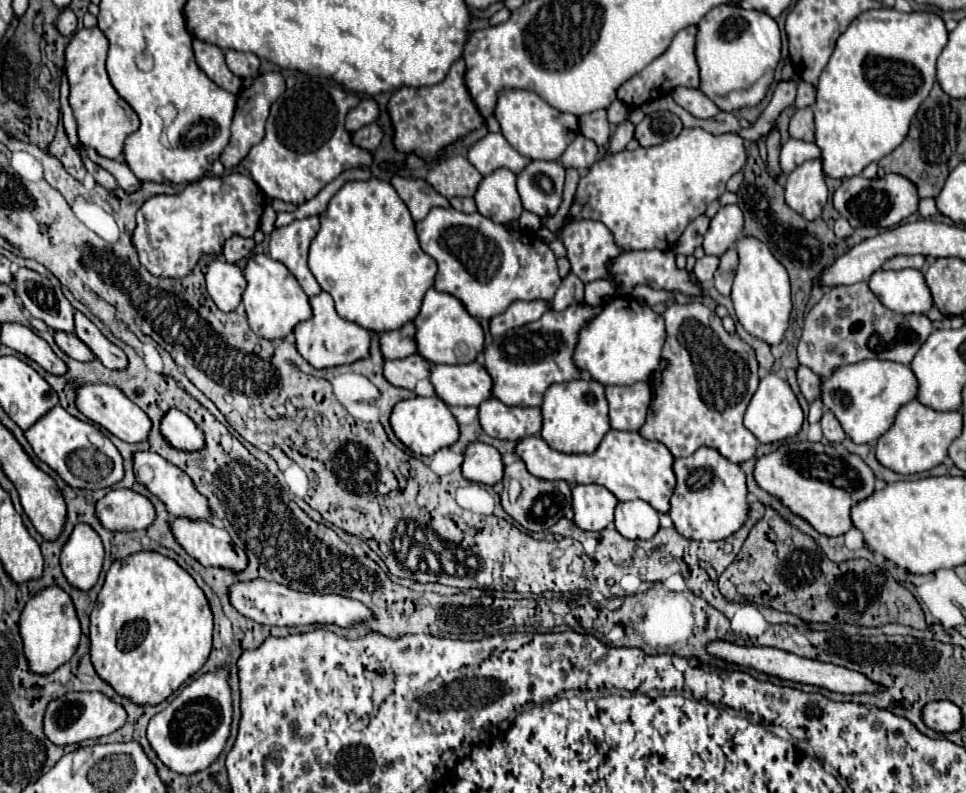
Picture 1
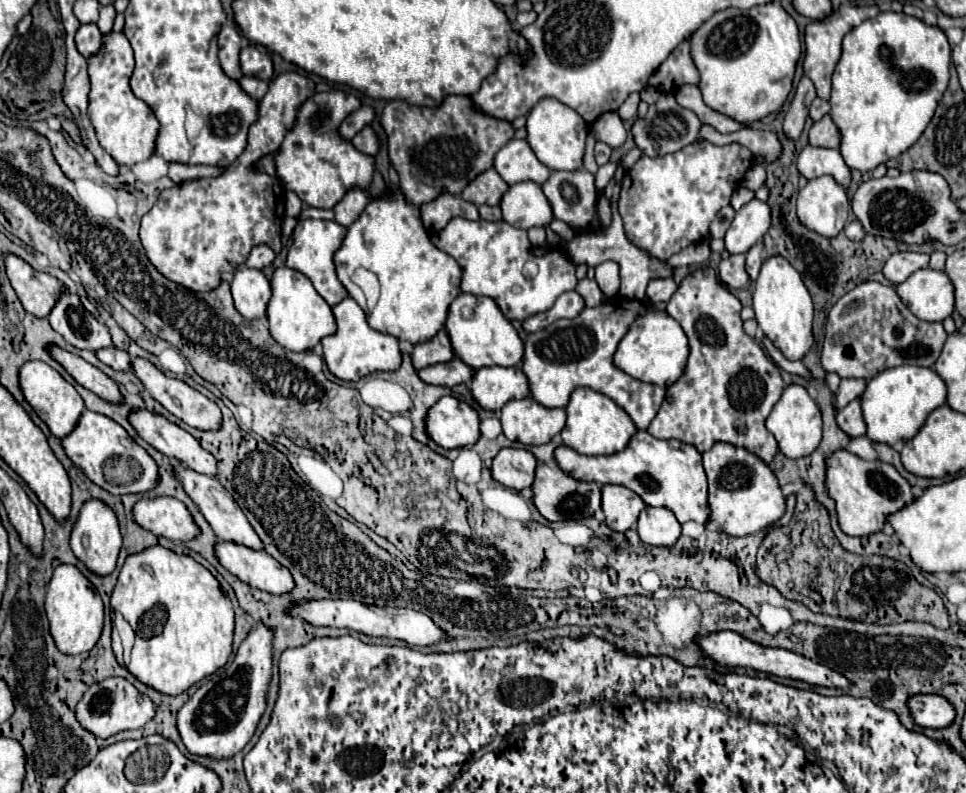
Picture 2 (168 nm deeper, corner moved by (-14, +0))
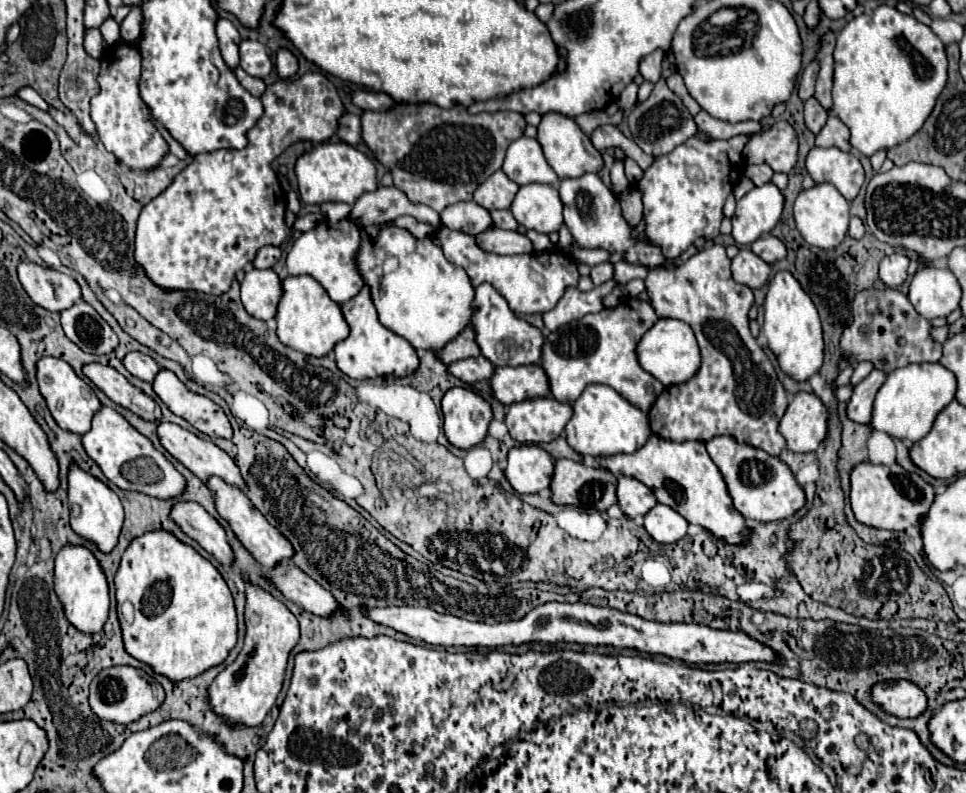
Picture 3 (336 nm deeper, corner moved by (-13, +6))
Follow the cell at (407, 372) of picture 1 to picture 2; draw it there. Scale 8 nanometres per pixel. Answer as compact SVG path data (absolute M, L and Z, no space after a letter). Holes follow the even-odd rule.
M453 359L449 363L437 363L419 371L419 377L431 385L455 387L455 385L469 385L473 381L475 369L465 365L461 359Z

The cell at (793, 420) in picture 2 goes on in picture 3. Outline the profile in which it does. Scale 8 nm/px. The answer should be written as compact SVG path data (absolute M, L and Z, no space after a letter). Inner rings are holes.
M796 393L788 403L788 409L778 425L778 431L786 439L786 445L794 453L816 451L826 437L828 413L822 401L814 393Z

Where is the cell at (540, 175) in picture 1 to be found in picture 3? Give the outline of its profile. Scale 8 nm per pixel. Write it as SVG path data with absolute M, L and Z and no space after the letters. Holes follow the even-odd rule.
M584 173L574 179L570 179L570 177L560 179L558 193L560 193L562 205L564 205L564 223L568 225L574 241L578 241L580 247L584 247L584 249L600 247L610 253L622 251L626 261L642 263L642 265L648 265L650 269L664 265L664 255L660 253L658 247L650 245L646 239L638 239L638 237L630 239L632 229L628 227L628 223L622 217L616 195L612 195L612 191L602 183L602 179L596 173Z

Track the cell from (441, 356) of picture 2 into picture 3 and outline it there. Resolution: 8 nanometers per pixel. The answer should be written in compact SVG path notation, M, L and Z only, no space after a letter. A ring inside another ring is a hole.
M470 327L462 329L462 333L458 337L454 337L448 345L444 345L438 351L438 357L446 365L454 363L454 361L460 361L460 359L466 359L466 357L476 357L476 355L480 355L480 349L474 341L474 331Z

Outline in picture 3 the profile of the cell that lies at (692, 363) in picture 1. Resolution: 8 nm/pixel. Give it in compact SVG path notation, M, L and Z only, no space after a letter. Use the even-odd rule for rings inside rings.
M714 243L692 255L676 269L652 269L646 277L646 291L658 317L680 319L692 327L702 355L702 365L698 373L686 383L666 387L652 405L648 413L652 433L672 441L696 439L702 443L710 441L716 435L730 435L738 443L758 447L770 455L780 455L780 451L786 447L784 437L778 433L778 423L788 407L786 389L776 377L774 365L770 363L768 355L760 349L748 329L748 309L752 307L754 297L746 285L740 285L732 279L726 249Z

